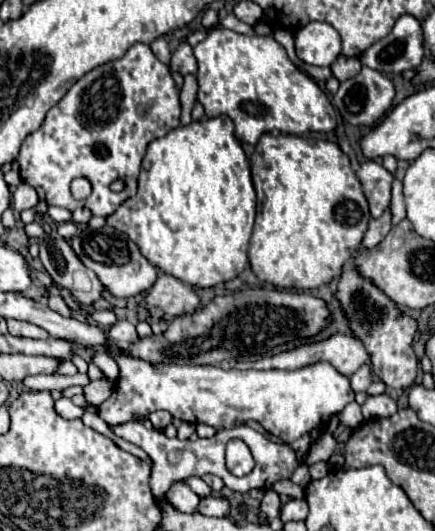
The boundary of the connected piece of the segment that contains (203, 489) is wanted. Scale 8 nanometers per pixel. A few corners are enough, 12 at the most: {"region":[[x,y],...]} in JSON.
{"region":[[196,476],[184,480],[198,496],[208,496],[210,486]]}

